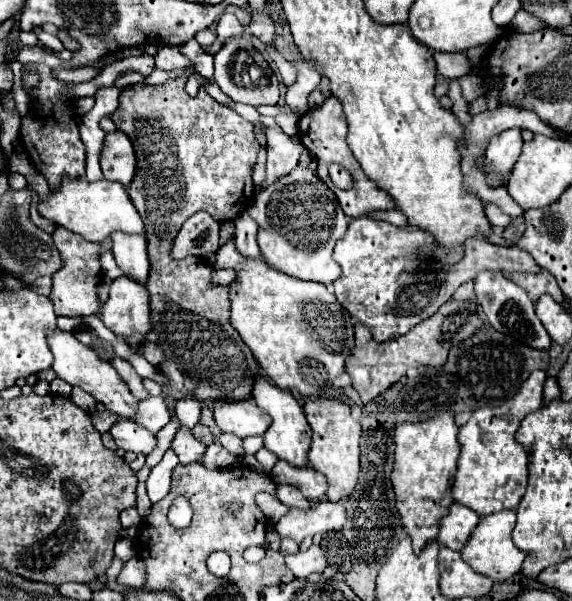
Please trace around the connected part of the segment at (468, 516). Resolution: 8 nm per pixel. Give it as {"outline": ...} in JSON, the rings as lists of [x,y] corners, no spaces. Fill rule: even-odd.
{"outline":[[[455,502],[449,508],[449,514],[441,520],[441,532],[437,538],[443,546],[447,546],[451,550],[461,550],[467,544],[467,540],[479,520],[481,520],[481,516],[477,516],[473,510]]]}

